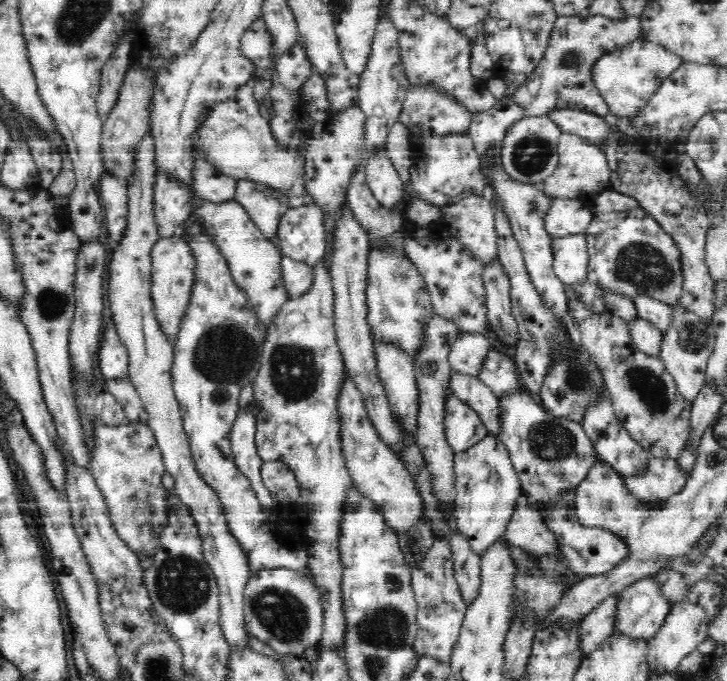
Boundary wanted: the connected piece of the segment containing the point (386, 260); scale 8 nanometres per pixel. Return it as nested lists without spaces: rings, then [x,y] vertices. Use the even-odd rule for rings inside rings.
[[[372,252],[368,278],[369,286],[367,289],[369,307],[367,320],[372,327],[372,334],[375,339],[388,339],[388,341],[398,343],[398,345],[404,347],[404,350],[413,356],[419,345],[422,330],[424,330],[424,326],[426,326],[426,320],[434,316],[430,297],[428,297],[428,293],[426,293],[426,289],[424,289],[424,283],[422,283],[422,279],[420,279],[420,275],[418,275],[417,270],[414,269],[414,265],[408,261],[408,258],[400,261],[400,259],[396,259],[396,257],[392,255],[392,252]]]

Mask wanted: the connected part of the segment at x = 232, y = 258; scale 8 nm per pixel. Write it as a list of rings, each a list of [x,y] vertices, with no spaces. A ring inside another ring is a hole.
[[[235,198],[226,199],[221,203],[200,199],[196,203],[190,215],[199,226],[201,236],[215,244],[230,267],[232,275],[235,276],[238,287],[247,292],[261,320],[265,324],[270,324],[278,308],[284,301],[288,301],[280,281],[280,264],[283,256],[265,240],[249,217],[248,211]]]

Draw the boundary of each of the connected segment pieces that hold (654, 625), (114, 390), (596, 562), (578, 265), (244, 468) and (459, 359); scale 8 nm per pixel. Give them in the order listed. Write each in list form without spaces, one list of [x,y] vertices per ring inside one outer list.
[[[649,578],[639,580],[627,586],[615,600],[615,617],[611,638],[647,642],[660,630],[670,609],[666,601],[661,598],[655,584]]]
[[[128,376],[105,379],[105,392],[112,394],[122,405],[129,422],[140,422],[144,408],[137,389]]]
[[[566,487],[553,497],[544,497],[541,501],[530,499],[530,502],[539,511],[541,524],[560,541],[560,547],[572,569],[588,576],[606,574],[632,558],[628,539],[603,527],[590,528],[580,524],[576,515],[576,494],[576,487]]]
[[[584,235],[566,236],[553,240],[553,272],[566,286],[587,280],[587,240]]]
[[[241,409],[234,426],[232,426],[230,440],[234,458],[240,472],[244,473],[244,476],[251,482],[252,489],[256,491],[260,503],[268,512],[273,505],[273,498],[272,493],[264,484],[264,479],[262,479],[262,468],[265,461],[257,451],[257,428],[257,419],[251,416],[247,409]]]
[[[459,331],[449,356],[452,370],[477,376],[484,355],[490,346],[484,334]]]

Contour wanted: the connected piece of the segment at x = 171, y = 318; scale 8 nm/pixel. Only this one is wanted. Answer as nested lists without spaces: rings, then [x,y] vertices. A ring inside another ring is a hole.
[[[160,237],[152,246],[150,251],[152,258],[152,293],[154,299],[155,314],[163,330],[170,337],[170,341],[175,341],[178,334],[178,326],[181,324],[185,313],[190,306],[192,294],[195,292],[195,282],[197,274],[197,255],[192,249],[190,242],[182,238]]]

